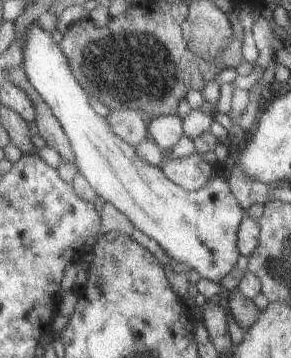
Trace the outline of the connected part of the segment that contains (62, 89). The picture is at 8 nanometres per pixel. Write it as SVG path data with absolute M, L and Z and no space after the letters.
M37 21L29 25L23 43L24 60L21 65L28 83L37 91L37 94L47 103L51 112L57 117L61 128L69 139L75 165L78 172L89 183L90 187L101 197L104 202L111 203L121 211L134 225L149 238L155 240L163 251L179 262L185 268L195 271L199 278L206 278L213 283L231 271L239 253L235 247L235 229L246 215L235 203L233 195L227 189L225 178L214 175L211 180L200 190L184 190L173 184L159 166L145 162L138 155L137 149L132 144L124 141L113 132L108 123L108 117L101 116L92 107L92 96L87 89L83 89L76 77L72 63L64 53L64 49L54 39L53 32L45 31Z

